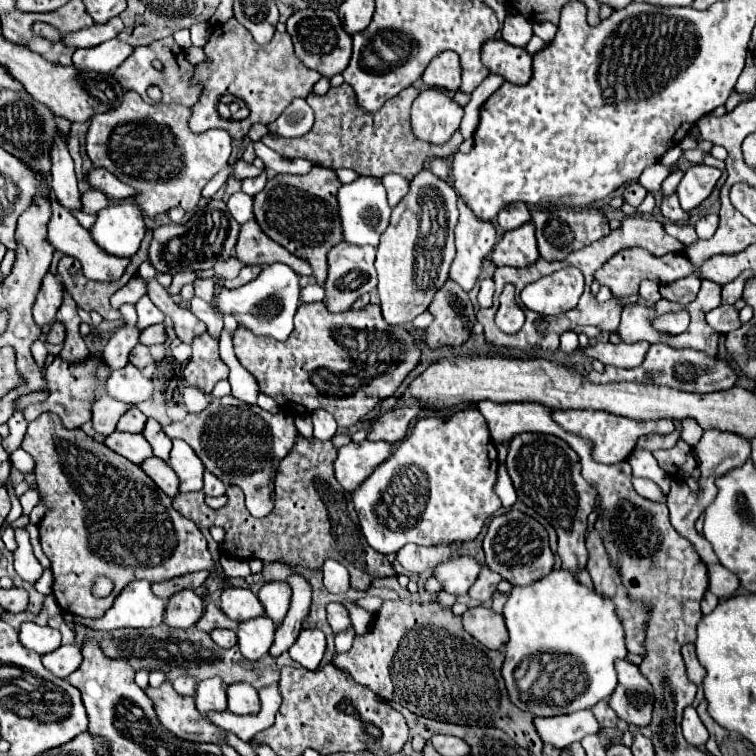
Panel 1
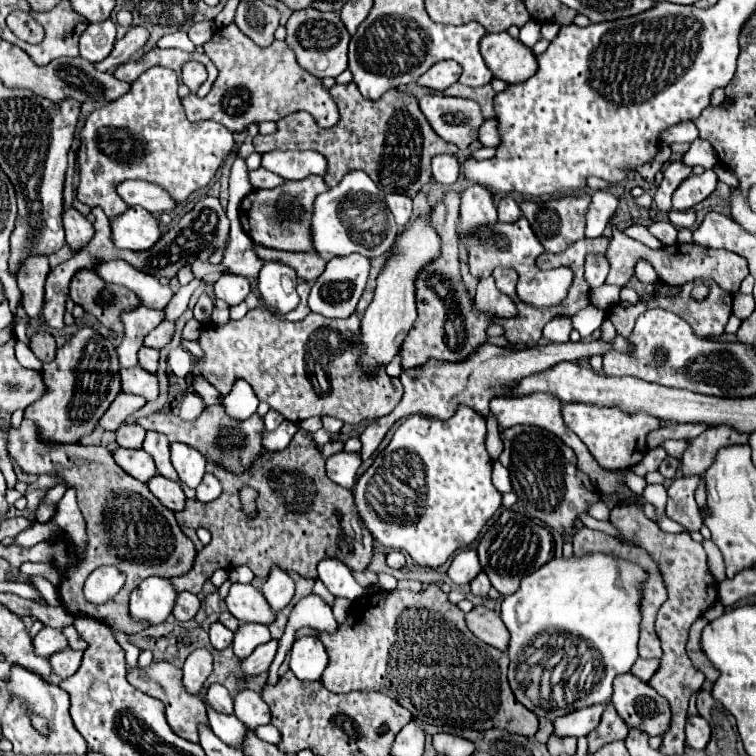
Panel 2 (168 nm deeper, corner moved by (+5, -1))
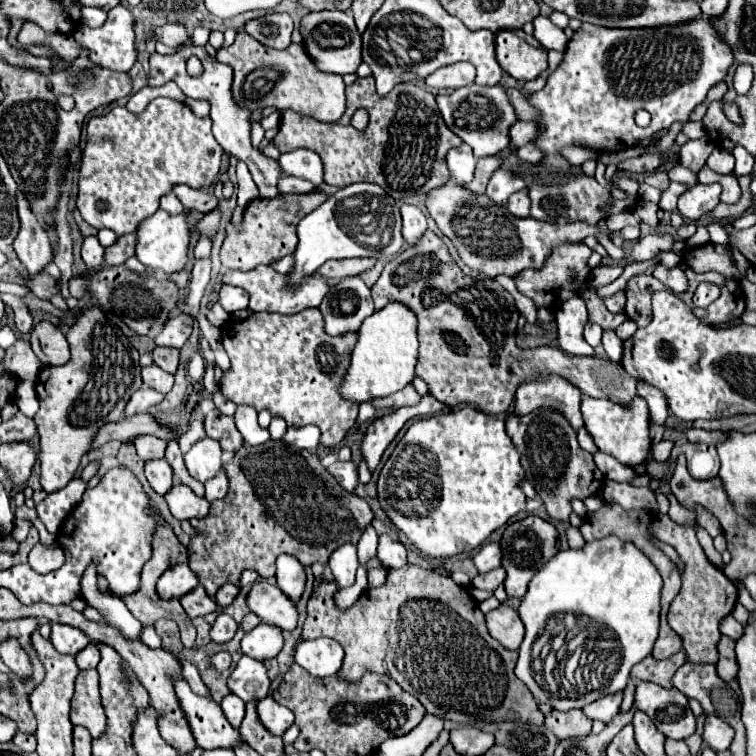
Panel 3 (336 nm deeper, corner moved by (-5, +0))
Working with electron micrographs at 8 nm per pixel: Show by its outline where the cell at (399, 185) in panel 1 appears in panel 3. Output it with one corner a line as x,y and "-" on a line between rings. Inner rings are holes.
402,203
400,213
402,213
402,223
404,223
402,225
404,239
408,245
414,245
426,229
426,217
416,205
408,205
408,203

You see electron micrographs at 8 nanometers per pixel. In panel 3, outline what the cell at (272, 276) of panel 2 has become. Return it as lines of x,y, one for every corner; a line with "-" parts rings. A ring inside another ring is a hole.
358,181
330,195
318,209
298,223
298,247
294,251
294,267
286,275
292,289
330,259
346,257
394,257
402,251
402,217
398,203
376,183

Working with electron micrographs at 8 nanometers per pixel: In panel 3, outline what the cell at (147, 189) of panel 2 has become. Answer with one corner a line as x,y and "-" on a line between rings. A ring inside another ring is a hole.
174,185
172,193
182,201
182,205
186,209
198,209
202,213
208,213
218,205
218,199
214,197
214,193
196,191
196,189
188,187
188,185

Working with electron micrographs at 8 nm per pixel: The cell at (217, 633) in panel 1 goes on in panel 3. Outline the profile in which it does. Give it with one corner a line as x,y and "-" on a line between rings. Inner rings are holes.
220,613
218,619
212,623
210,637
212,637
212,641
216,641
216,643
228,643
228,641
234,637
236,629
238,629
236,621
234,621
230,615

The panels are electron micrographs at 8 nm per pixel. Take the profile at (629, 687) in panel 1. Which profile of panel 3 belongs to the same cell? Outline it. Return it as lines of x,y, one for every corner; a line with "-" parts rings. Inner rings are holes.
640,681
636,685
636,693
634,693
634,707
638,711
644,711
652,719
652,723
658,727
658,731
662,731
670,739
686,739
696,731
694,713
688,707
686,695
680,693
678,689
664,689
660,685
656,685
656,683

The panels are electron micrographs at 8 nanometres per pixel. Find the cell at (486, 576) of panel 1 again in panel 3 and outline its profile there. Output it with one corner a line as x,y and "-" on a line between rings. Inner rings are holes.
498,567
498,569
488,571
488,573
484,573
484,575
476,575
476,577
474,577
474,581
472,581
472,585
474,585
476,589
494,591
498,585
502,585
504,577
506,577
504,569
502,569
502,567

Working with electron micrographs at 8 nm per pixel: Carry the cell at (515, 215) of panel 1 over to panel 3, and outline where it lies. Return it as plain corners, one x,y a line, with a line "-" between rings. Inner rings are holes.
522,189
518,193
514,193
510,199
508,199
508,211
516,217
528,217
530,215
530,197
528,197
528,191

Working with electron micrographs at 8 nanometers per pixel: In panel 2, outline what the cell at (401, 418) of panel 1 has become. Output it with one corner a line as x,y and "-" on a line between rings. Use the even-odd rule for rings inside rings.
616,334
616,338
612,342
604,342
604,340
564,342
564,344
546,344
546,346
534,346
534,348
524,348
524,350
512,350
512,348
500,348
494,344
484,344
464,362
436,362
436,360
432,362
430,360
426,366
422,366
418,370
402,372
400,382
404,386
404,398
388,416
382,416
382,418
374,420
370,426
366,426
366,430
360,434
360,442
362,442
360,456
362,456
362,460
368,460
372,456
372,452
380,446
382,438
392,428
392,424
400,418
406,418
412,414
422,414
422,416
430,416
430,418
438,418
438,420
448,420
460,404
466,404
472,410
476,410
478,414
486,416
490,412
490,406
488,406
490,400
496,396
508,396
510,390
522,378
542,372
542,370
548,370
550,366
556,366
558,362
566,362
566,360
576,362
580,358
590,358
594,354
606,354
610,348
622,350
626,346
628,346
626,338
-
416,394
428,394
428,398
422,400

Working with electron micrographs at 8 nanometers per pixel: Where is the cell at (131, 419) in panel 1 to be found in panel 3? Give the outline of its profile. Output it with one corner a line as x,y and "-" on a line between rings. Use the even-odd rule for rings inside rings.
140,435
134,439
134,447
136,447
138,457
142,461
150,461
150,459
162,459
164,457
166,443
158,437
152,437
152,435

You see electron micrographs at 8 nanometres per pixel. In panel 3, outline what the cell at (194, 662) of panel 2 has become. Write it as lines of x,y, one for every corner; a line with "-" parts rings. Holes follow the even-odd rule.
220,651
220,653
214,653
214,655
210,655
210,665
212,665
212,669
216,669
218,673
222,673
222,671
226,671
228,667
230,667
230,663
232,663
232,659
230,659
230,653
226,653
226,651

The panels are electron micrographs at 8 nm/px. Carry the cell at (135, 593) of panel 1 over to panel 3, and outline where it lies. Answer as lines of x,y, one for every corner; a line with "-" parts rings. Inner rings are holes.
174,565
168,569
156,583
158,597
164,601
170,599
180,599
182,595
190,593
198,585
196,575
190,571
188,565

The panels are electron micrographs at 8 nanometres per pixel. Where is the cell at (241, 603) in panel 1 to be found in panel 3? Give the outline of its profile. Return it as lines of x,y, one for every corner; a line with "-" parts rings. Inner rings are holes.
258,581
252,585
246,597
248,609
256,613
264,623
280,627
280,629
294,629
298,621
298,613
292,601
284,597
284,593
270,585
268,581

